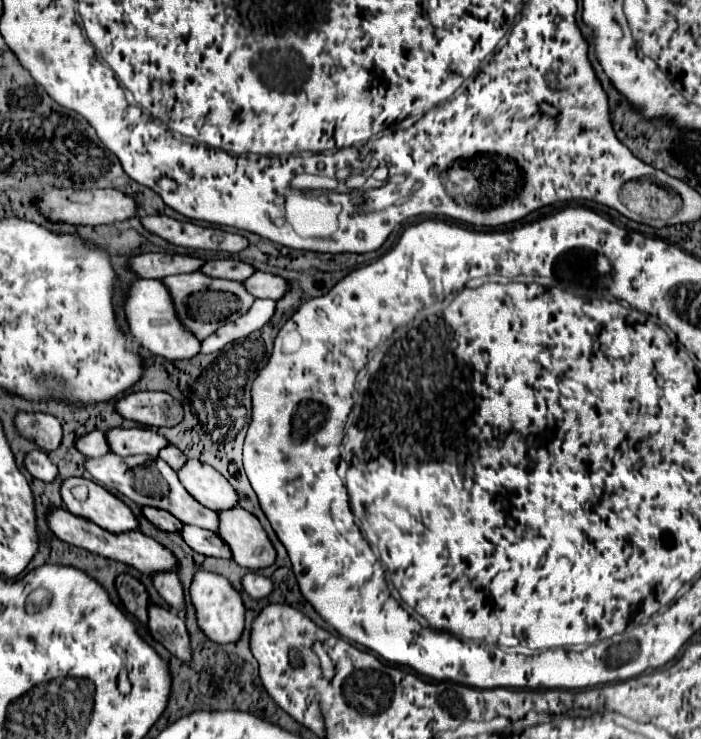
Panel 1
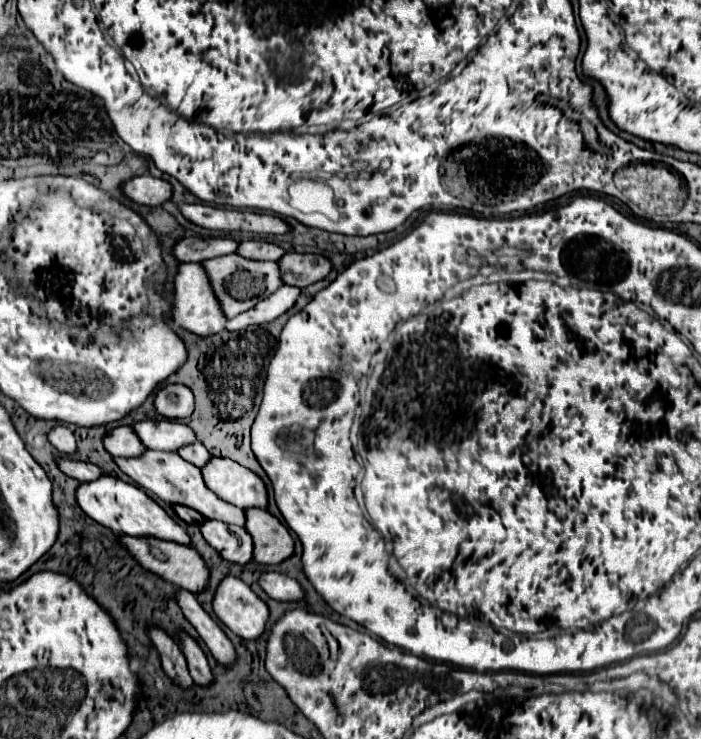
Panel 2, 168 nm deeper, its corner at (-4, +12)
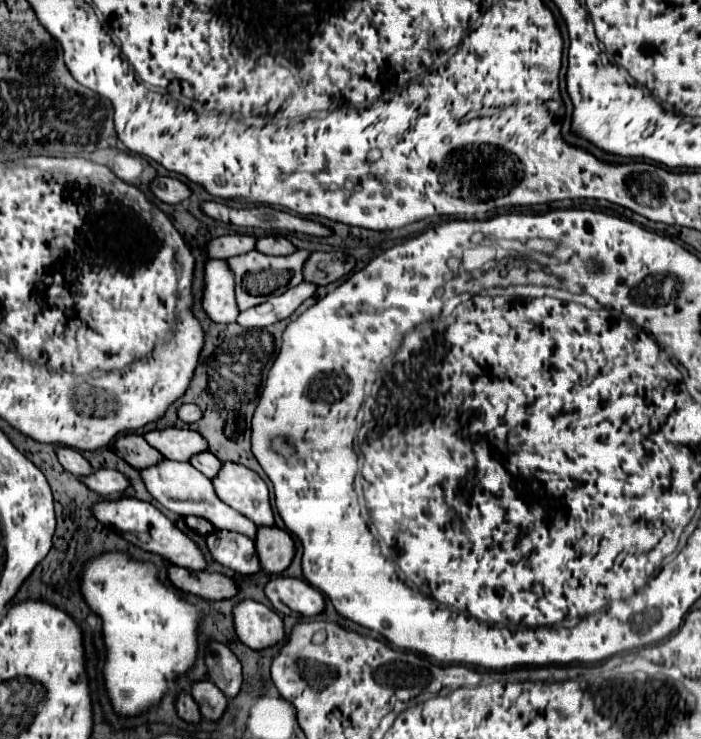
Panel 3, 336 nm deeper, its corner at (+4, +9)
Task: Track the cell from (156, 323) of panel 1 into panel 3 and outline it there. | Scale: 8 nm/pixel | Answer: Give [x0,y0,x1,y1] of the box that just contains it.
[202,259,238,323]

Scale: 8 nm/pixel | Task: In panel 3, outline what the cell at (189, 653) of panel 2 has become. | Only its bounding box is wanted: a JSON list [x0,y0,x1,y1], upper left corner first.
[192,681,226,721]

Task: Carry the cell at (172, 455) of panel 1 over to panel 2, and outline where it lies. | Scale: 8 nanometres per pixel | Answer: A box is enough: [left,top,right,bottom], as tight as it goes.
[178,442,212,468]

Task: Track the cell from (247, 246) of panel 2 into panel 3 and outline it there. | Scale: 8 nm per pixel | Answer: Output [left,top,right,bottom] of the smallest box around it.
[256,235,296,255]

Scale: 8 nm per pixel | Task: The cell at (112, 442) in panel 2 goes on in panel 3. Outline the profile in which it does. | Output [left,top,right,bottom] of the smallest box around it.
[114,433,162,469]

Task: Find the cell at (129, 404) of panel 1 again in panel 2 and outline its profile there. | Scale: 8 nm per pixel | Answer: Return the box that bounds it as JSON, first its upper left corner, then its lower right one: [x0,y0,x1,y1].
[156,384,194,418]

